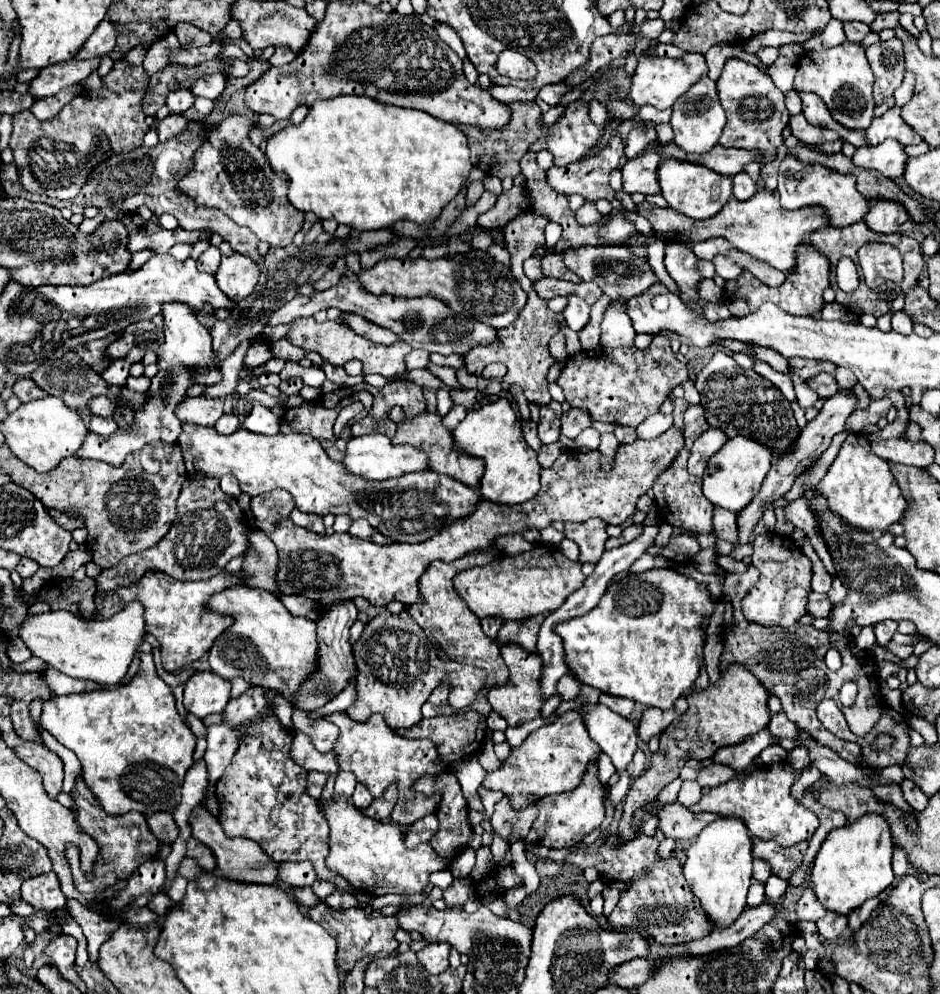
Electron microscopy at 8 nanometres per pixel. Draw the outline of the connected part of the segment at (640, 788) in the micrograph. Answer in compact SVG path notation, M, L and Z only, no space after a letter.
M733 663L731 667L727 667L727 671L721 671L719 679L715 683L709 683L709 687L701 691L691 689L685 699L689 703L687 713L683 713L679 719L675 719L675 723L671 723L671 727L667 727L667 731L663 731L663 735L659 737L659 751L651 755L649 769L633 781L625 797L623 819L619 823L619 837L623 843L635 838L636 831L631 827L631 821L641 803L647 803L647 799L657 799L657 793L678 778L678 761L681 757L687 757L689 753L689 757L695 759L709 759L719 747L735 745L745 741L749 735L755 735L759 729L767 727L771 719L771 713L767 709L767 689L759 683L759 679L755 679L755 675L751 675L751 671L747 671L747 667L739 663Z

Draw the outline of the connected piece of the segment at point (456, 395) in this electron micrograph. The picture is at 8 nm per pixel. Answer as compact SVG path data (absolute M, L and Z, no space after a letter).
M451 389L451 397L457 405L463 405L467 411L475 409L475 393L473 391L467 391L467 389L455 391L455 389Z

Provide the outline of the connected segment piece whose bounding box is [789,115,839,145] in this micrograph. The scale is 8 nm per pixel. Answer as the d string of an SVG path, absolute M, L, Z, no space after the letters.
M791 115L789 117L789 129L791 129L791 135L797 137L799 141L803 141L805 145L819 145L819 143L825 143L825 141L839 139L839 135L835 131L811 127L807 123L807 119L803 119L803 115Z

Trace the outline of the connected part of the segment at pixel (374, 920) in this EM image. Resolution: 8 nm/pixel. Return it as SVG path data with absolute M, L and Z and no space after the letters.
M319 901L317 905L313 905L309 909L307 915L321 915L319 923L337 939L339 943L339 951L337 951L337 965L349 973L357 961L361 961L367 955L391 955L399 943L395 941L395 931L397 931L397 919L393 915L381 915L379 911L373 911L371 917L367 917L367 913L357 907L357 909L347 909L347 911L335 911L331 907L327 907L327 903Z

